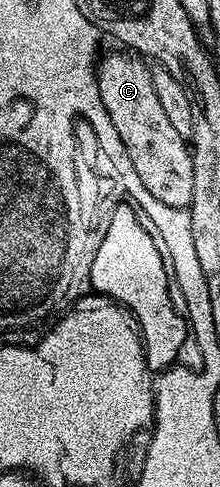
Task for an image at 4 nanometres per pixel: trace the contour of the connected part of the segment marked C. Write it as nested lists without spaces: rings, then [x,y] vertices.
[[[104,54],[97,63],[99,92],[105,113],[109,113],[109,121],[113,121],[121,141],[125,141],[129,161],[133,161],[133,169],[137,169],[137,177],[141,177],[145,189],[149,189],[149,193],[164,205],[190,208],[193,201],[193,161],[188,140],[173,129],[159,104],[157,92],[153,89],[151,67],[134,54],[123,54],[127,55]]]

